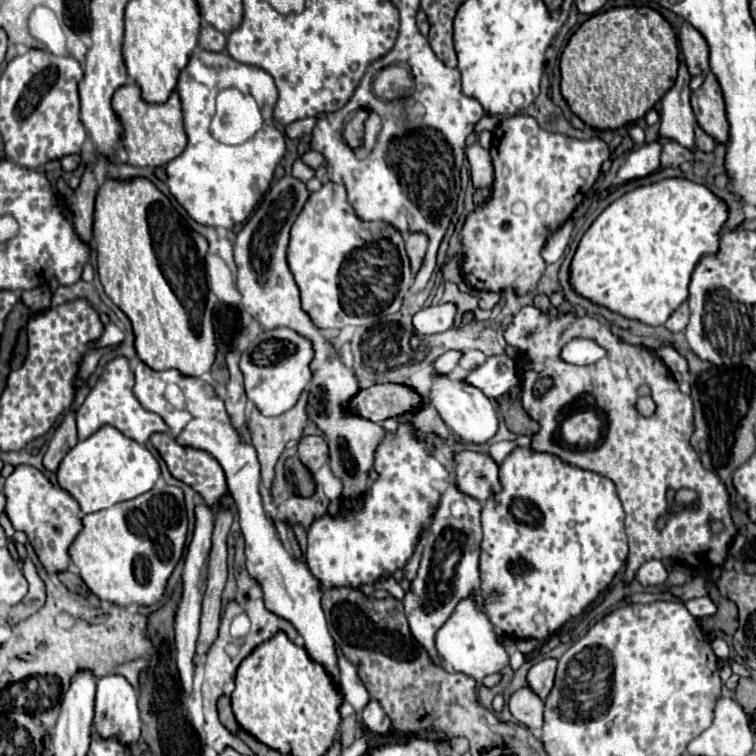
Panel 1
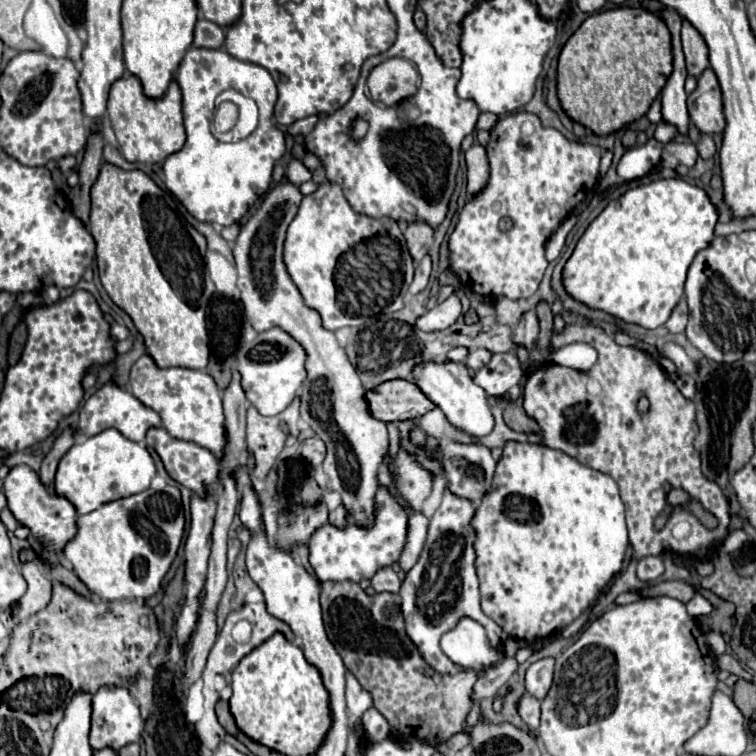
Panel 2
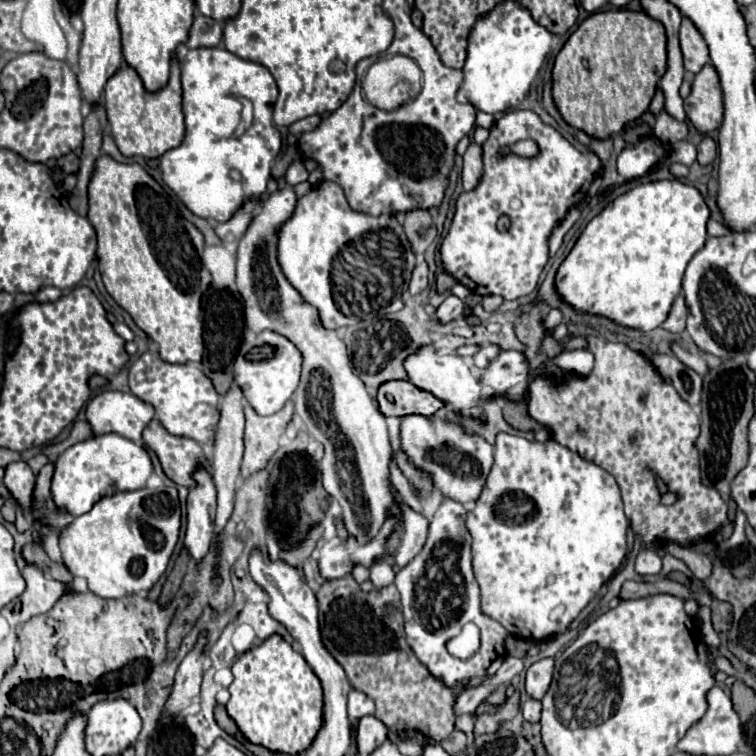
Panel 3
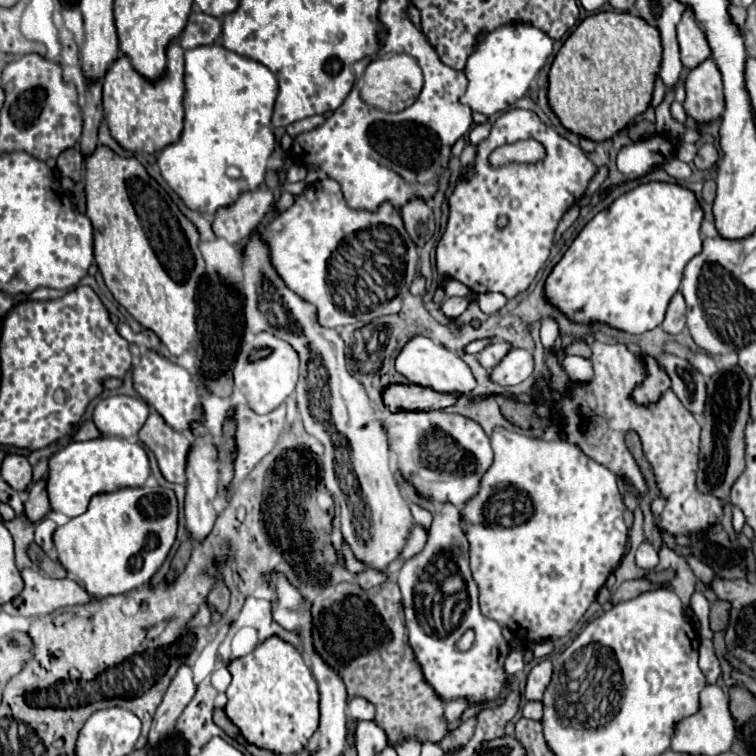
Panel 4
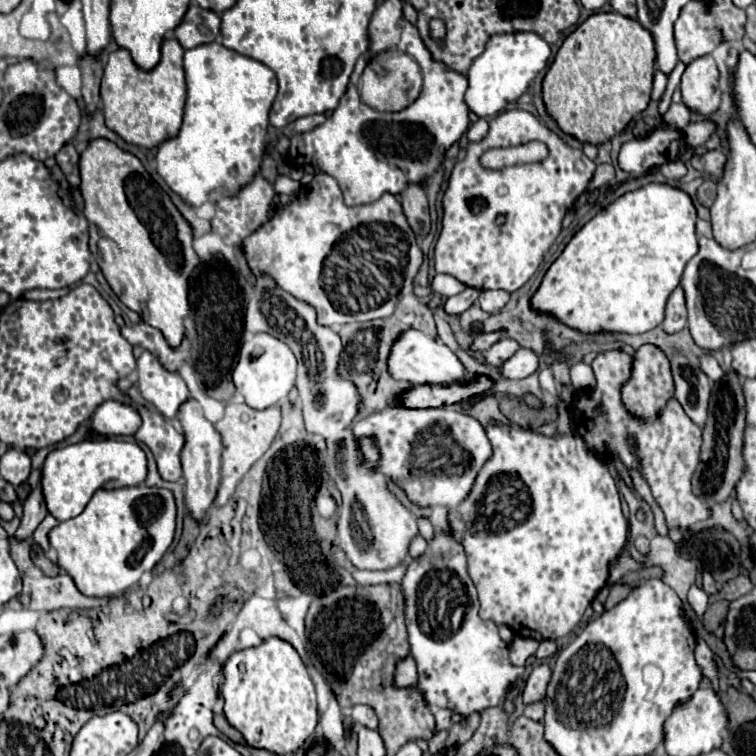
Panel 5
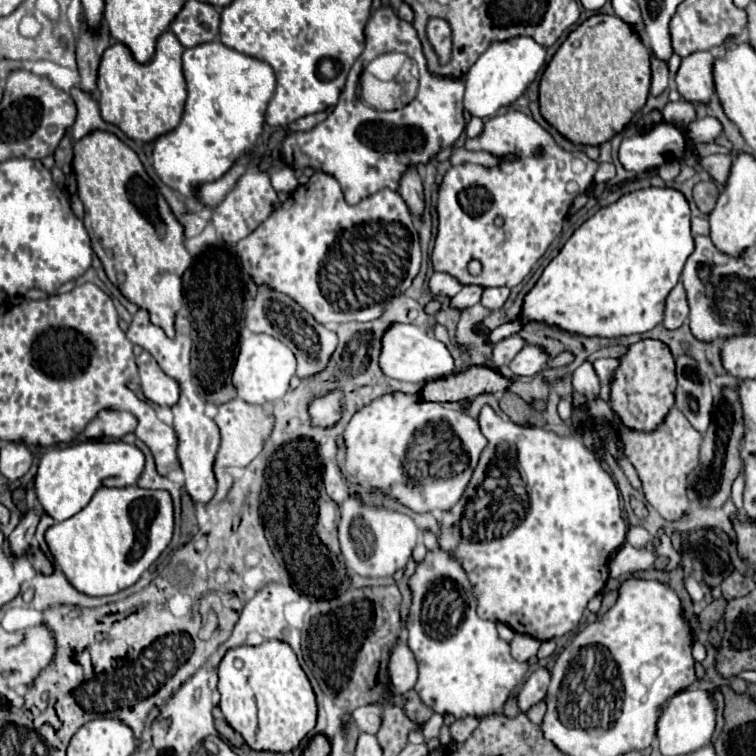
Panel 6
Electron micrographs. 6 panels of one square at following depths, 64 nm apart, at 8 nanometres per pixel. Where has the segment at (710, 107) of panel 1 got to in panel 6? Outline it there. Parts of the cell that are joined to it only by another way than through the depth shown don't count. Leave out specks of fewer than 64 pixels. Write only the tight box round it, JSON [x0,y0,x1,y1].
[674,52,714,104]

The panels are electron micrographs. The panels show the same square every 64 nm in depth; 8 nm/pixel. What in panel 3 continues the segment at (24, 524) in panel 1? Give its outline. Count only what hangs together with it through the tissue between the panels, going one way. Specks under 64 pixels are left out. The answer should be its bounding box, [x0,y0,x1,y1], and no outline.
[4,460,36,508]

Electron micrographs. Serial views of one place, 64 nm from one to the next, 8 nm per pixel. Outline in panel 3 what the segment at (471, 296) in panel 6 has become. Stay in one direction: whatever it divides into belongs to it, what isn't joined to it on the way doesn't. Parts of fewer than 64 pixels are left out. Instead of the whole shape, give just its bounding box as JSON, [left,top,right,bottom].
[436,294,464,322]

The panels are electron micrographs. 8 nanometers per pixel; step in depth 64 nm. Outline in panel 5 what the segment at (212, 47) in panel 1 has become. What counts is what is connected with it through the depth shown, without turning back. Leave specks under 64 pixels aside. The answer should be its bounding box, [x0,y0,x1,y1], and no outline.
[174,4,220,48]

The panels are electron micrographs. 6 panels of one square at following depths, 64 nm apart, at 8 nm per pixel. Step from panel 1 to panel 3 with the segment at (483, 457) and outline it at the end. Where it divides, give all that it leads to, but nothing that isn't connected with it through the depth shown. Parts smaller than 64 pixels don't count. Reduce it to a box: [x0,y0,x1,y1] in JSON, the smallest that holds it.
[400,414,494,506]

